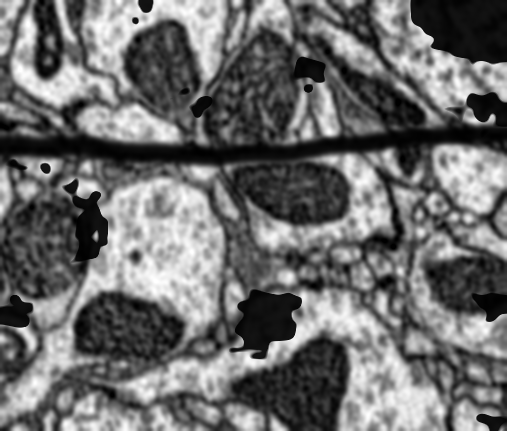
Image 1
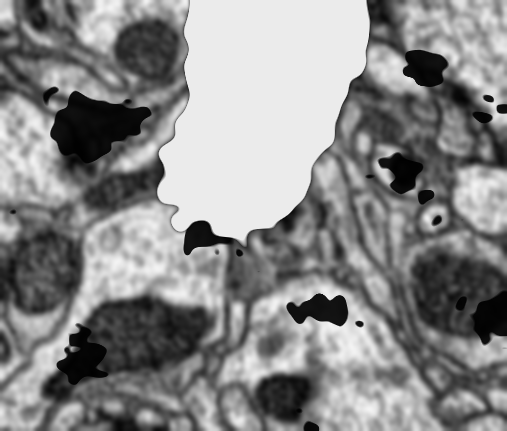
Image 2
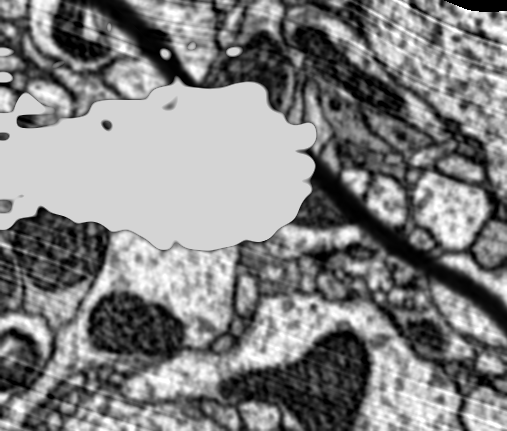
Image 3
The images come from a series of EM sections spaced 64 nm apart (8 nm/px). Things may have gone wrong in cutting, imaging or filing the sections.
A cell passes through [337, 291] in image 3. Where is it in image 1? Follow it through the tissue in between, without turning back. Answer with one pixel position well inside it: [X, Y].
[308, 273]

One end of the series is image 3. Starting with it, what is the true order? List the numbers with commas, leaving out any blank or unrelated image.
3, 1, 2

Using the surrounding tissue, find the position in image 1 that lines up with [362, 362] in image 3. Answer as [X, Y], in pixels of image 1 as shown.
[348, 367]

